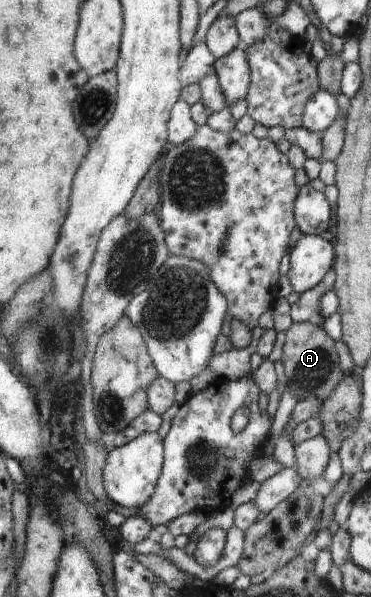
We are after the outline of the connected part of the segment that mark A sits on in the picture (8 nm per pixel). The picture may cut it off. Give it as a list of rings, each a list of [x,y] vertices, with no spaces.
[[[309,321],[292,322],[285,335],[281,359],[285,379],[287,379],[285,389],[295,393],[299,400],[307,399],[309,395],[313,395],[315,399],[324,402],[334,392],[335,385],[342,381],[344,374],[339,365],[339,356],[335,349],[334,340],[323,328],[315,323],[309,323]]]

